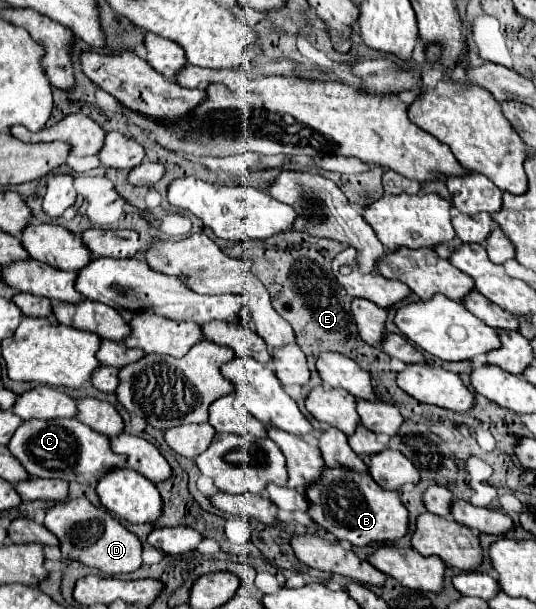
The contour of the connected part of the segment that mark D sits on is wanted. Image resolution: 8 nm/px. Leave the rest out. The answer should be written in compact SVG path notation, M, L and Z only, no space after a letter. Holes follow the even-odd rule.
M68 499L58 503L46 511L44 525L60 539L60 551L64 557L72 561L86 563L88 567L96 567L108 575L132 573L142 565L142 543L130 533L118 519L114 519L106 509L94 507L88 499ZM96 529L102 529L96 539Z

